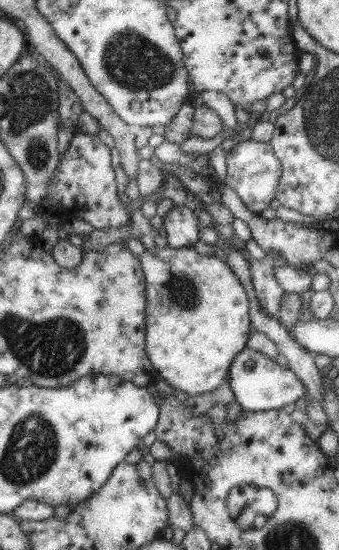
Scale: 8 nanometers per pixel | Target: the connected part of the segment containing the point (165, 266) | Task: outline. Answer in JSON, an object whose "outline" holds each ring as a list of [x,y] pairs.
{"outline":[[[155,247],[138,257],[146,283],[145,353],[159,377],[189,396],[210,392],[227,381],[234,357],[246,347],[250,334],[249,298],[241,280],[226,261],[199,255],[193,248]]]}

